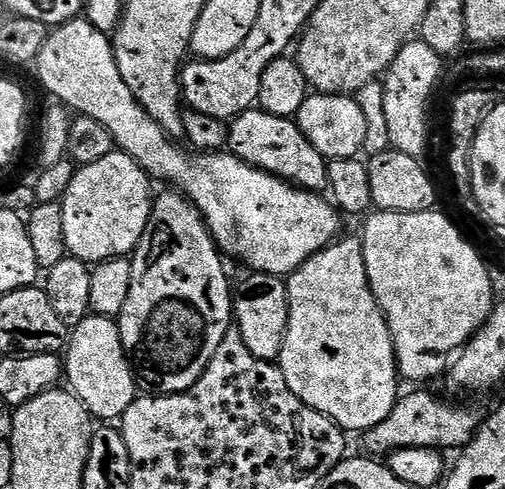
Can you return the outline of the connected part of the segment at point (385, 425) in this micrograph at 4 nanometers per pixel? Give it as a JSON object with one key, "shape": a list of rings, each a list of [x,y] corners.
{"shape":[[[411,389],[395,402],[391,415],[381,421],[381,425],[373,425],[362,436],[363,443],[368,447],[370,454],[375,457],[387,457],[392,451],[403,449],[431,449],[442,453],[449,451],[458,452],[460,449],[470,445],[471,438],[479,430],[481,414],[475,407],[470,407],[467,403],[450,403],[447,399],[438,399],[431,391],[419,391],[423,389]]]}

